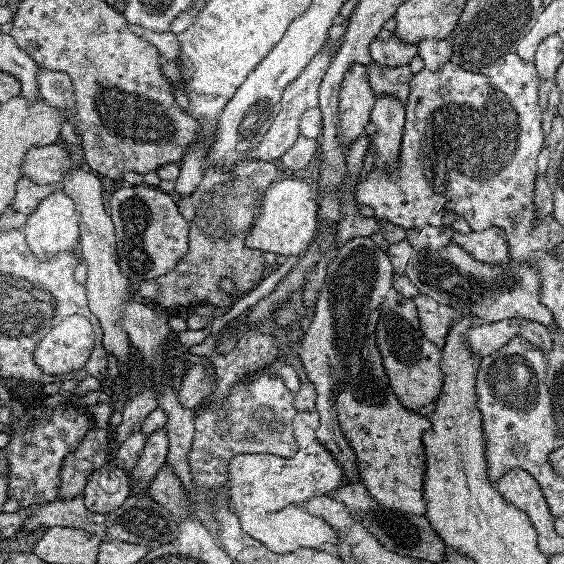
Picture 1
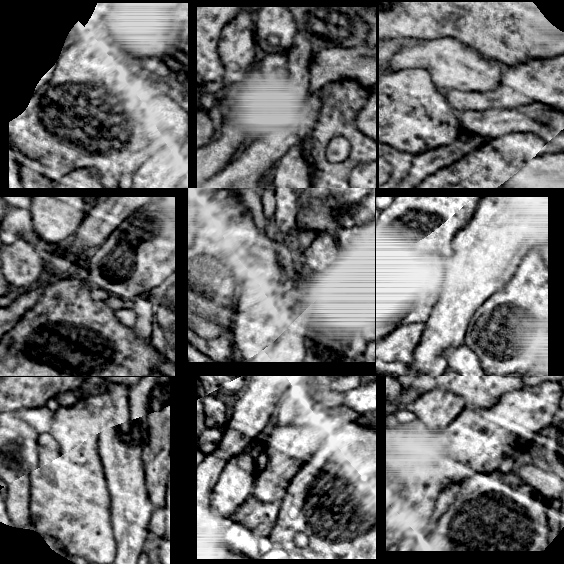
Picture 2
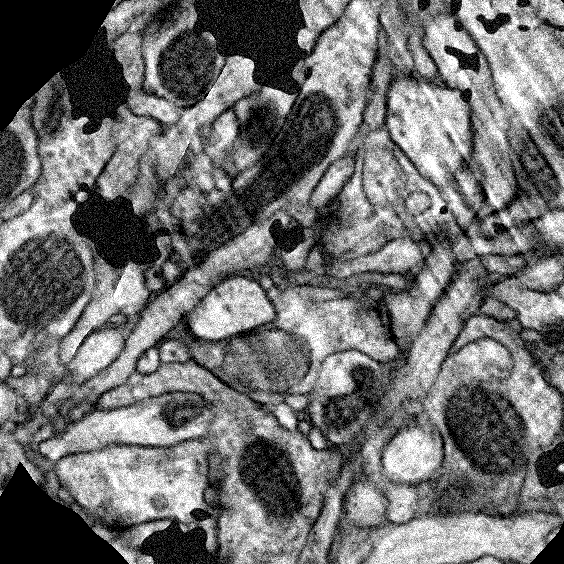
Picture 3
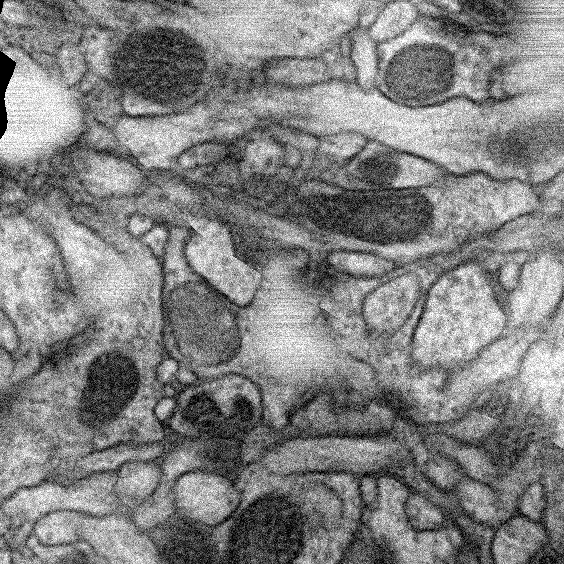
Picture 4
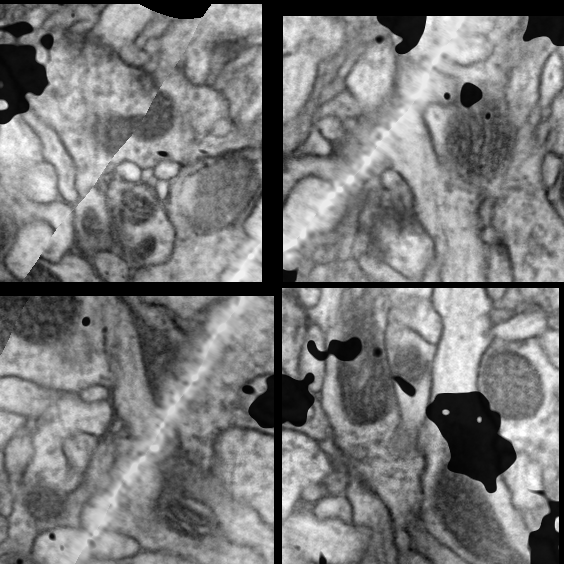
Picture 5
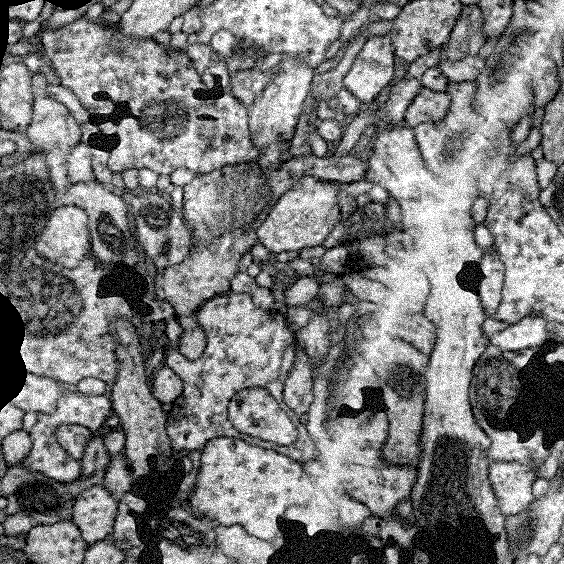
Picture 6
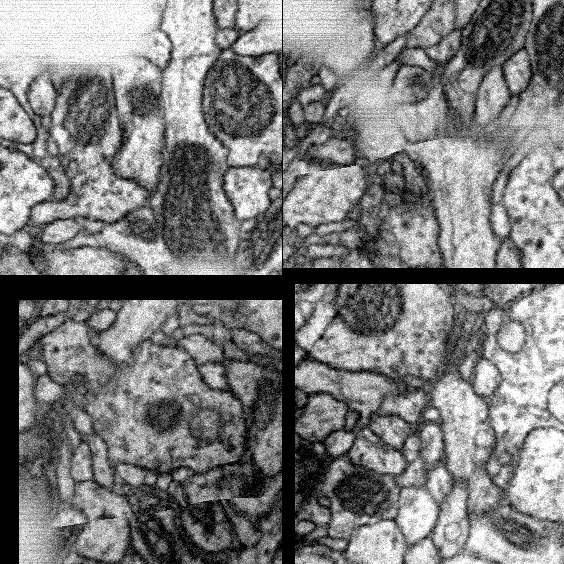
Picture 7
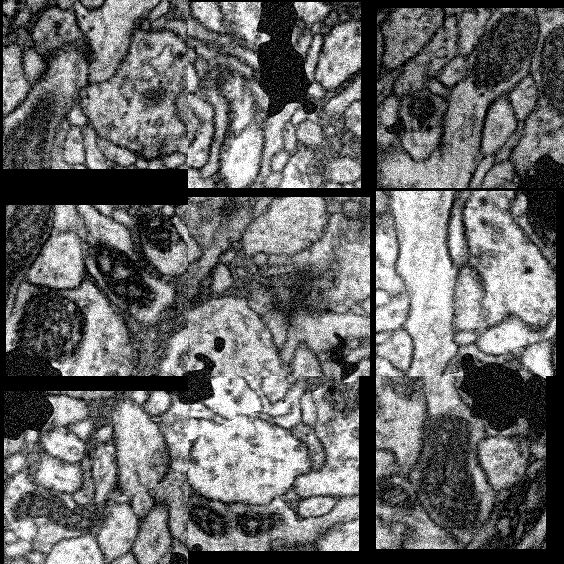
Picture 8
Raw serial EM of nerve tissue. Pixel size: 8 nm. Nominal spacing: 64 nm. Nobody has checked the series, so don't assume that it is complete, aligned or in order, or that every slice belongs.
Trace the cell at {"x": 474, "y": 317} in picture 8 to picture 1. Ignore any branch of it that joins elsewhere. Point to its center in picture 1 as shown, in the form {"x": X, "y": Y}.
{"x": 491, "y": 246}

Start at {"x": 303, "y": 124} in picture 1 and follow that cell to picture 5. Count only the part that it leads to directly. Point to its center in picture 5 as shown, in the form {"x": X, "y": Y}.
{"x": 332, "y": 128}

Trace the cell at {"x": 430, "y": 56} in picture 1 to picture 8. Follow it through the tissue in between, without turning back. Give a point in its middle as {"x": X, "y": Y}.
{"x": 457, "y": 70}

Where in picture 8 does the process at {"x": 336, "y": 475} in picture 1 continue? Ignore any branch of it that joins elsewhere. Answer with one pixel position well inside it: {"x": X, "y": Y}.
{"x": 237, "y": 460}

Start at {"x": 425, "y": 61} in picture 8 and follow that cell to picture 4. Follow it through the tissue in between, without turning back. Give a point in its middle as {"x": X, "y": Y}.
{"x": 28, "y": 37}

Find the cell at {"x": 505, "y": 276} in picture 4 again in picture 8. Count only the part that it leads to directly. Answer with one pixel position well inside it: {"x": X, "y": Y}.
{"x": 320, "y": 506}

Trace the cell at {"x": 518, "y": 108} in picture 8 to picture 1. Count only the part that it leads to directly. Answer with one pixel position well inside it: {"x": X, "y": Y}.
{"x": 549, "y": 58}

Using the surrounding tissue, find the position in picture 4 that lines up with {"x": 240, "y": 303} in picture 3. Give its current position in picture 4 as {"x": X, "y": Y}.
{"x": 236, "y": 271}

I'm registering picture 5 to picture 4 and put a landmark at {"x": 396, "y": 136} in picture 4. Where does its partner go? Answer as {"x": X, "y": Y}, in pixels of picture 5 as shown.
{"x": 445, "y": 371}

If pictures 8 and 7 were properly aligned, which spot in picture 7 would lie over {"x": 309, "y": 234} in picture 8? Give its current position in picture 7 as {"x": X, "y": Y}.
{"x": 349, "y": 204}

